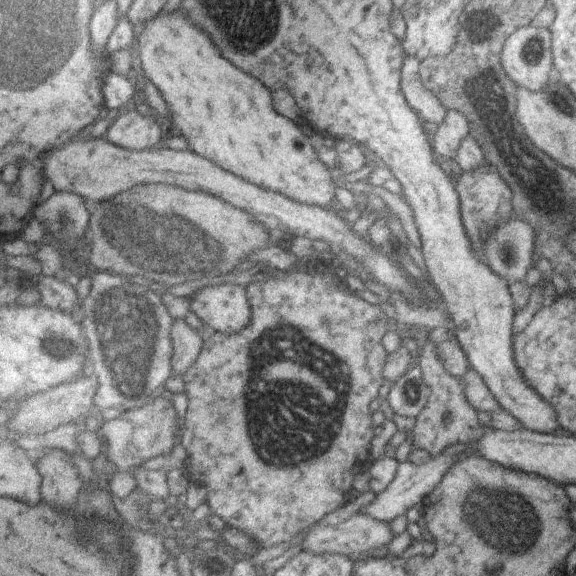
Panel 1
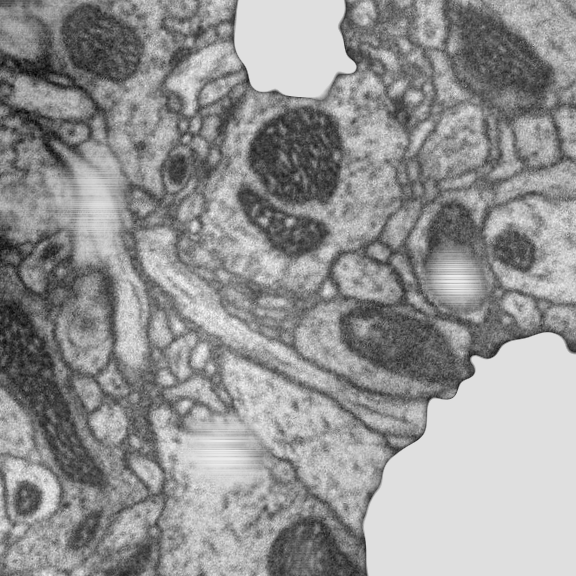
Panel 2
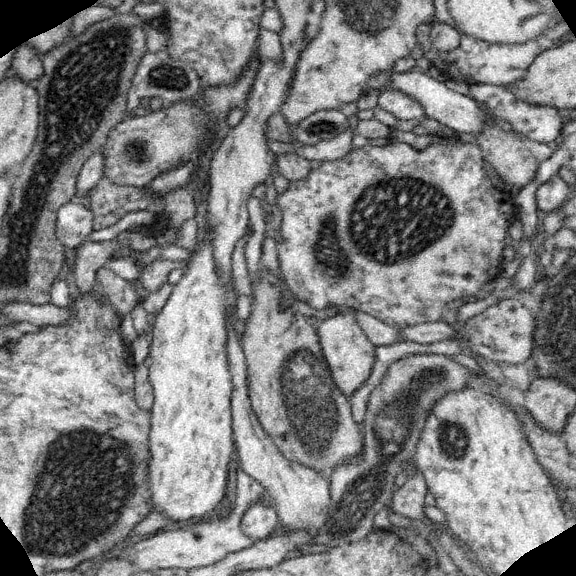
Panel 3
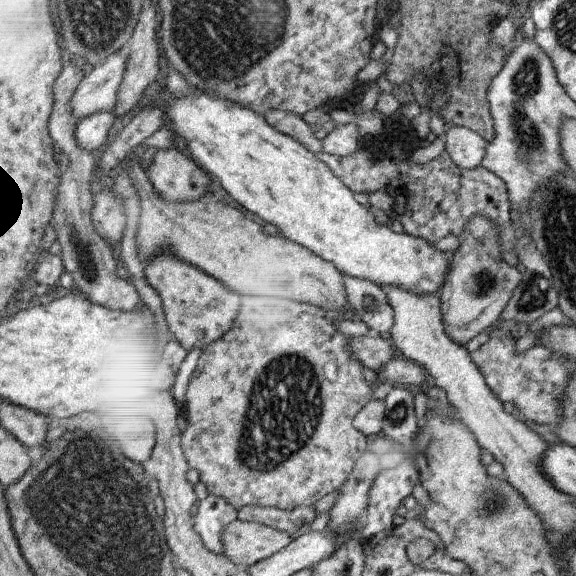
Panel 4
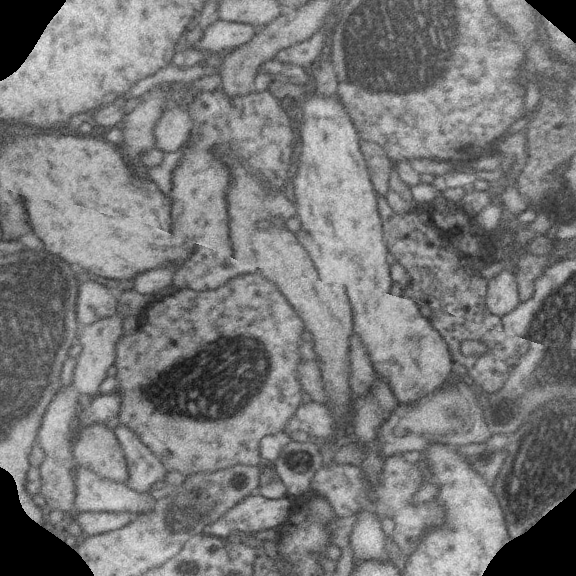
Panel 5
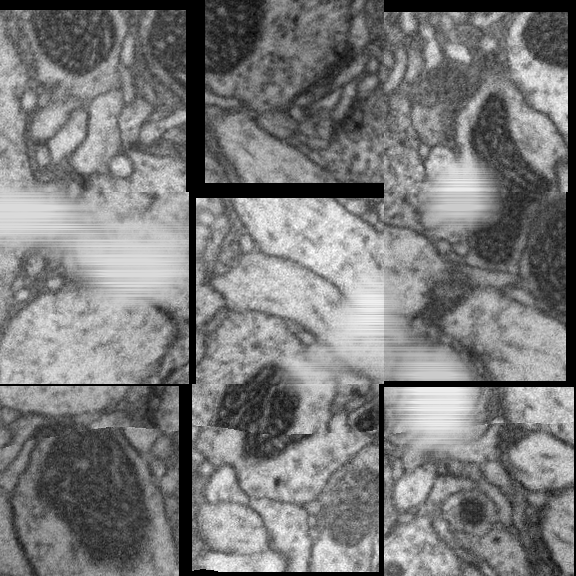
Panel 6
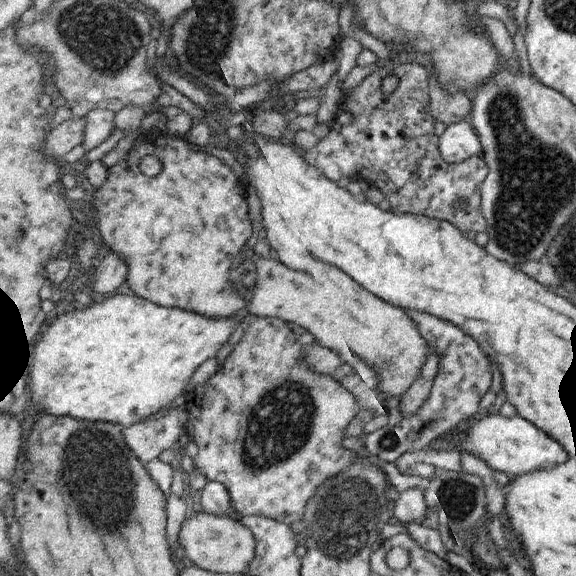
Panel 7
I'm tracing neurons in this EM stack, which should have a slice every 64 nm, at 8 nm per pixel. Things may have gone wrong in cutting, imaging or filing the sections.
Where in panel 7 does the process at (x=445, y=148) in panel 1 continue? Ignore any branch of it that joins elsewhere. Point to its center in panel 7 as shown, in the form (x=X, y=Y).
(x=460, y=142)

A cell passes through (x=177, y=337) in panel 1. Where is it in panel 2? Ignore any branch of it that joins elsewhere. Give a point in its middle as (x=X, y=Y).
(x=397, y=225)

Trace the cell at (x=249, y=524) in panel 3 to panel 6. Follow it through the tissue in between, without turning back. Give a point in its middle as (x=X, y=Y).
(x=73, y=134)

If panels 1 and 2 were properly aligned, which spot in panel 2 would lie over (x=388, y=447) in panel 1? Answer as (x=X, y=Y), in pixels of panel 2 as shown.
(x=203, y=121)

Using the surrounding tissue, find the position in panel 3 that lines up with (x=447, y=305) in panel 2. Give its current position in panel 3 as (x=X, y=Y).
(x=372, y=424)

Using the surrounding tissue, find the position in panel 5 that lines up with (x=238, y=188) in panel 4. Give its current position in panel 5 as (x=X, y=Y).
(x=302, y=175)

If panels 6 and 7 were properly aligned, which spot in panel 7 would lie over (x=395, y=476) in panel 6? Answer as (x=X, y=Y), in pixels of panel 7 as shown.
(x=388, y=488)

